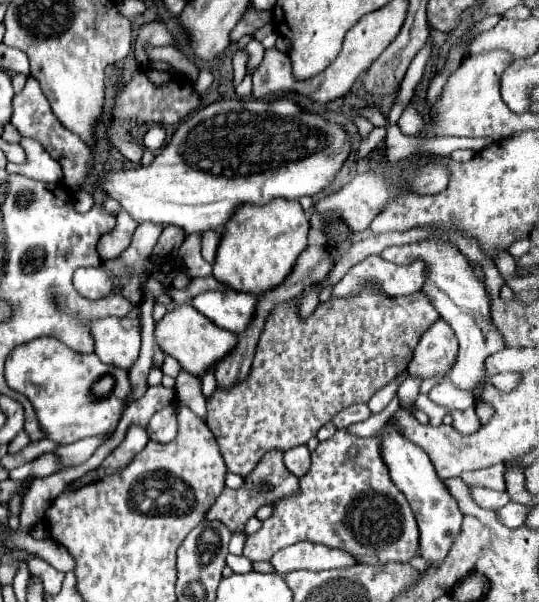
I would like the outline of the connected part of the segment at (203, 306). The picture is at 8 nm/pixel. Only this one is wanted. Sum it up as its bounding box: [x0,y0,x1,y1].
[191,288,255,332]

